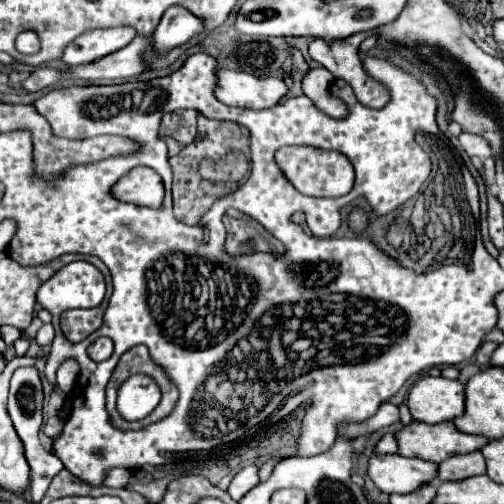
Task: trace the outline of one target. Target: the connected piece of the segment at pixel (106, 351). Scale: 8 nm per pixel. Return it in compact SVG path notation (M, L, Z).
M100 337L88 347L88 354L96 362L108 359L114 350L114 344L108 337Z

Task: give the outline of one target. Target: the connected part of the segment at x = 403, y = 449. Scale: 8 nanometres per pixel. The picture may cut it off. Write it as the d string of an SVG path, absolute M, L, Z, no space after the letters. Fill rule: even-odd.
M412 422L410 426L404 426L398 434L398 454L422 458L430 462L444 462L450 456L458 454L470 454L474 450L480 450L490 440L484 436L472 436L456 430L452 422L440 422L440 424L424 424L424 422Z

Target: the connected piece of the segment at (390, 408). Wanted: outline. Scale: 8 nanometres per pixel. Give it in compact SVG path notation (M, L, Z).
M384 402L384 404L380 406L380 410L376 412L376 416L364 422L364 434L376 432L376 430L380 430L380 428L384 428L384 426L390 426L390 424L398 422L398 420L400 420L398 406L392 404L392 402Z

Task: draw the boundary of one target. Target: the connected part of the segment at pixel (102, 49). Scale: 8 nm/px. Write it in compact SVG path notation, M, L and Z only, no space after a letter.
M112 28L112 30L90 30L80 34L74 42L70 42L62 52L62 62L66 66L80 66L96 62L120 48L128 46L134 38L134 30L130 28Z

